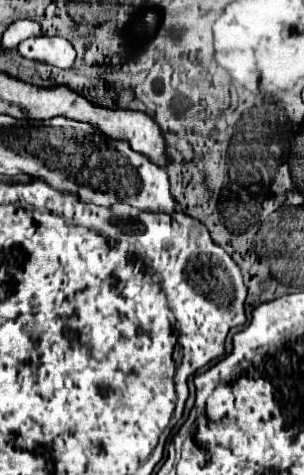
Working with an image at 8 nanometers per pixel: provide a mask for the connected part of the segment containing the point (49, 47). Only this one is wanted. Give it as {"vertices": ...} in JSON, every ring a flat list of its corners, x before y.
{"vertices":[[40,36,40,38,28,38,18,46,18,52,24,58,36,58,44,60,58,68,70,68,74,62,74,48,66,38,60,36]]}

